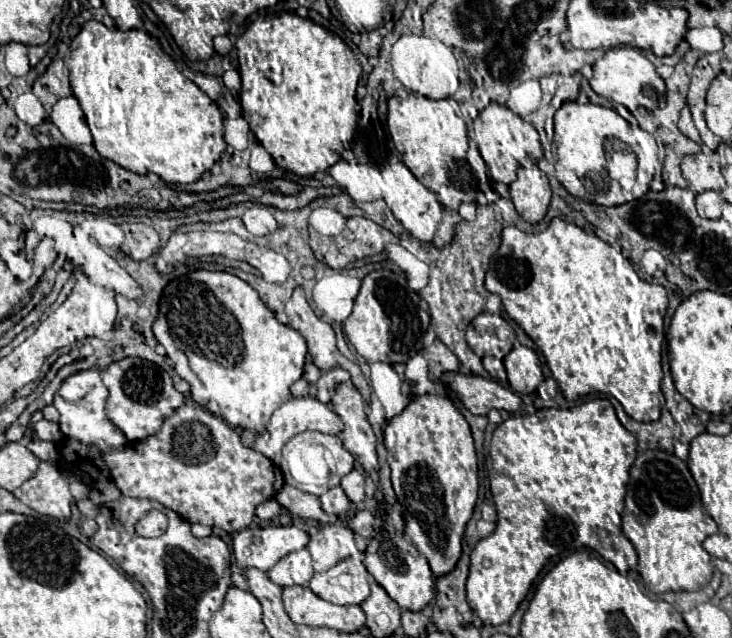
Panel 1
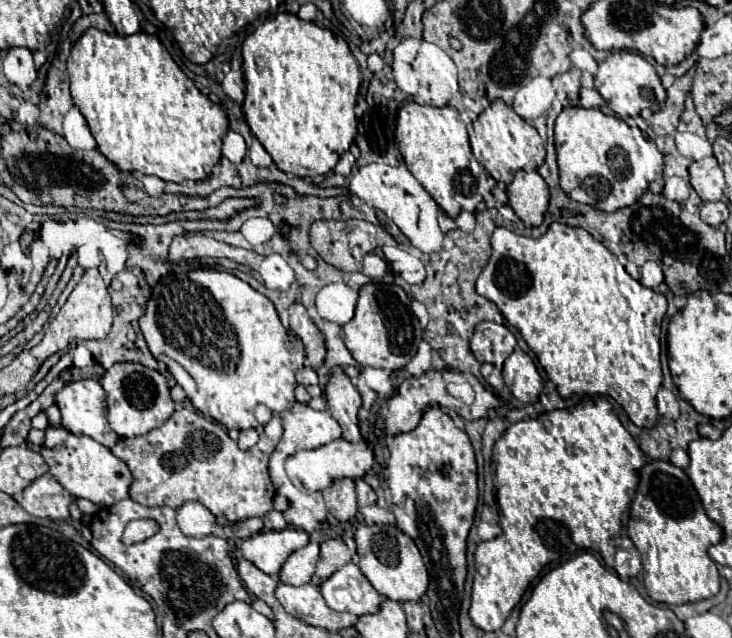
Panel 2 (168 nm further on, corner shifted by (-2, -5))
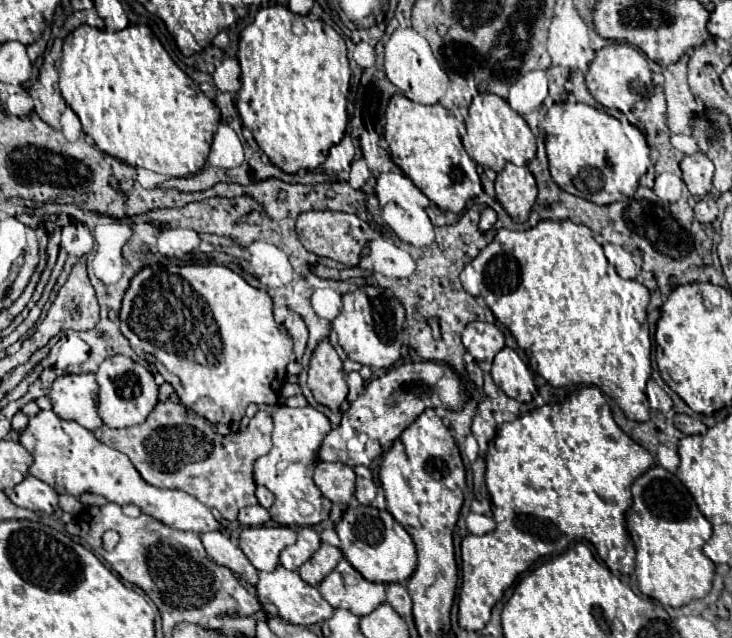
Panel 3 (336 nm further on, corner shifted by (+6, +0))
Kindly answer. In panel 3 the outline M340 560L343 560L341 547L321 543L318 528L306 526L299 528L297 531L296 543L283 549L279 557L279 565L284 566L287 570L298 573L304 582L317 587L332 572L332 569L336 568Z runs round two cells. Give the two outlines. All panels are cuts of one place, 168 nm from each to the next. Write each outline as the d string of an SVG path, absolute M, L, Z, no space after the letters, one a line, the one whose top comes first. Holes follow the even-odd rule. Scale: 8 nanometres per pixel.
M308 526L299 528L296 543L283 549L279 557L279 565L298 573L300 566L307 562L320 546L318 528Z
M321 543L320 548L314 552L313 556L300 566L298 575L304 582L317 587L332 572L332 569L336 568L340 560L343 560L341 547Z

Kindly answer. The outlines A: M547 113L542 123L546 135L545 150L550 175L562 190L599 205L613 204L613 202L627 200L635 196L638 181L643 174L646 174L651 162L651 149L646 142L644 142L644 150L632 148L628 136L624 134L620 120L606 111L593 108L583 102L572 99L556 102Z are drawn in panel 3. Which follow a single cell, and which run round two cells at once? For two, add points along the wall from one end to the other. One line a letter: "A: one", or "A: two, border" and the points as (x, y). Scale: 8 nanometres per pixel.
A: one

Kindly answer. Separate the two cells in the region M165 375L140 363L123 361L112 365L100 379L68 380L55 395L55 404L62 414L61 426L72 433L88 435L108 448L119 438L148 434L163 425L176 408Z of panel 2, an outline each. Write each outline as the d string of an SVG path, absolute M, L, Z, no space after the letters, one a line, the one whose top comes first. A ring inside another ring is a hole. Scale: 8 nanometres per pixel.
M118 362L112 365L99 379L107 402L107 421L119 438L139 437L160 427L172 416L176 405L171 399L170 388L165 373L132 363Z
M98 378L81 379L80 381L68 380L55 397L55 404L62 414L61 426L64 429L75 434L88 435L108 448L112 448L118 442L118 435L108 425L107 396Z

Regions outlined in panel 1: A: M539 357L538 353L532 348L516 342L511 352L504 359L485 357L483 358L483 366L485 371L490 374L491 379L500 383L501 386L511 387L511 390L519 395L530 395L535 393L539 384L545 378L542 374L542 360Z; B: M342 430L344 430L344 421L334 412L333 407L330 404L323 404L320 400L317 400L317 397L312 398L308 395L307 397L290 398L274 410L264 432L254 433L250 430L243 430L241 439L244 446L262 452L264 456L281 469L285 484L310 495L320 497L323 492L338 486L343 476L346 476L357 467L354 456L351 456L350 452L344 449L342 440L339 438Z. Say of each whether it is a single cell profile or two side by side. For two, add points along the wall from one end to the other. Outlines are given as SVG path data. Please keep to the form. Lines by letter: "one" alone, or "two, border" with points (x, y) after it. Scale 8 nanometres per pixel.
A: two, border (503, 359), (502, 363), (509, 386)
B: two, border (338, 435), (312, 429), (299, 431), (280, 450), (279, 465)

